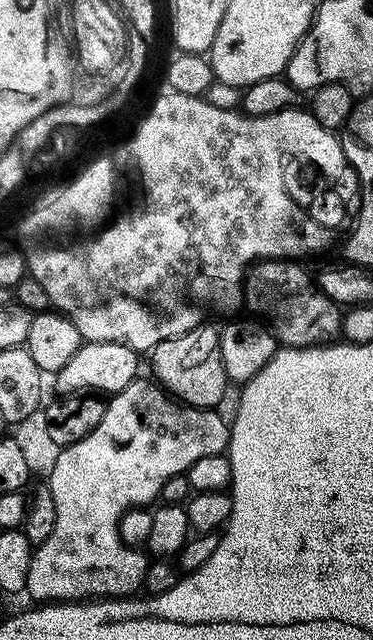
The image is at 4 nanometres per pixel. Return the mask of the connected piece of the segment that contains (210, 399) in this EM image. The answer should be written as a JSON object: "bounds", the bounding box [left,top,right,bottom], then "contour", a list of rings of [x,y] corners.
{"bounds":[150,322,229,409],"contour":[[[205,322],[179,337],[161,341],[153,347],[150,358],[151,377],[177,401],[187,406],[211,409],[216,407],[229,385],[219,352],[219,329]]]}

